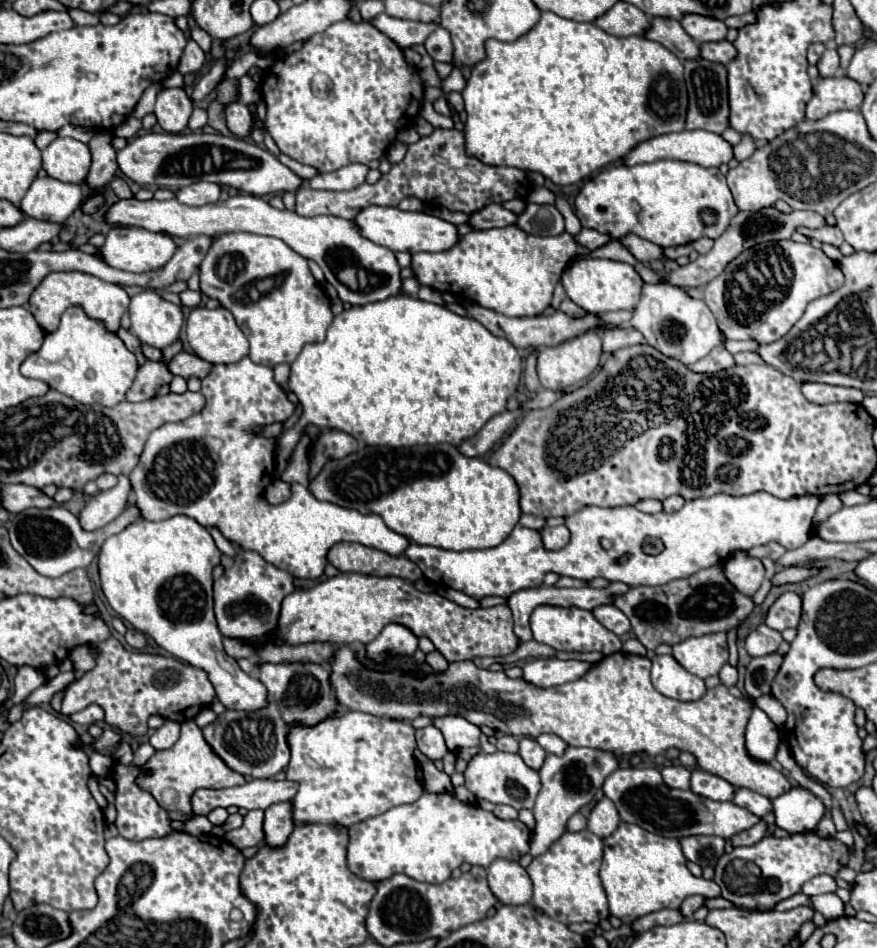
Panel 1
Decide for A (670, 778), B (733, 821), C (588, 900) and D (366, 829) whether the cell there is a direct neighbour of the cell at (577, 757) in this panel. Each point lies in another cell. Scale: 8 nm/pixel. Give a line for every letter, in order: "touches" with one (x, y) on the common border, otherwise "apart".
A: apart
B: touches (610, 774)
C: touches (549, 846)
D: touches (528, 840)

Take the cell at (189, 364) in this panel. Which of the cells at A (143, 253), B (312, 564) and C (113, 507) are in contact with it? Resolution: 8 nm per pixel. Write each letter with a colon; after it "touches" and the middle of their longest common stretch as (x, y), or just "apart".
A: apart
B: touches (207, 373)
C: apart

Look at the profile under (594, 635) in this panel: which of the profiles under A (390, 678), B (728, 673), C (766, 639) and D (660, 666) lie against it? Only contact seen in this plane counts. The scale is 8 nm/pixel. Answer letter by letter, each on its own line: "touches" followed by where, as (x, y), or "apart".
A: touches (613, 653)
B: apart
C: apart
D: apart

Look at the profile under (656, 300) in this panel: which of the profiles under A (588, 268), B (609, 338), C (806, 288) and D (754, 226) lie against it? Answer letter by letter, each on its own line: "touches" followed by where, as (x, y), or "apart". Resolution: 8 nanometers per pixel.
A: touches (639, 297)
B: touches (638, 331)
C: touches (713, 316)
D: touches (674, 284)

